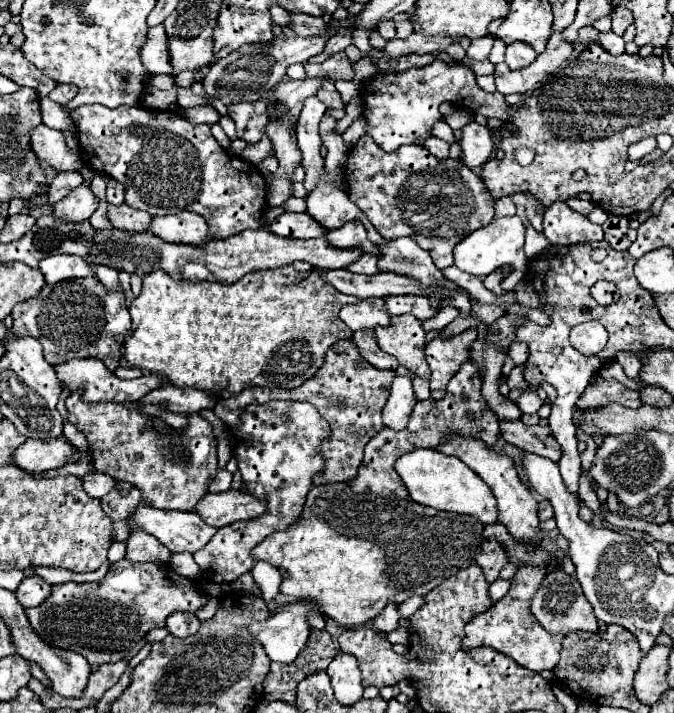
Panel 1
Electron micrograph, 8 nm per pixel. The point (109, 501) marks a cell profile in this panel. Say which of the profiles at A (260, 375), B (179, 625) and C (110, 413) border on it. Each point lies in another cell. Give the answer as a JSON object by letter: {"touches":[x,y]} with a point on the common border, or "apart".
{"A":"apart","B":"apart","C":{"touches":[138,490]}}

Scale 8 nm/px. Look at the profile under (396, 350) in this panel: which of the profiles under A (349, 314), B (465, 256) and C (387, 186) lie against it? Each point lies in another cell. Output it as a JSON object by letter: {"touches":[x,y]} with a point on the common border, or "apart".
{"A":{"touches":[386,325]},"B":"apart","C":"apart"}

